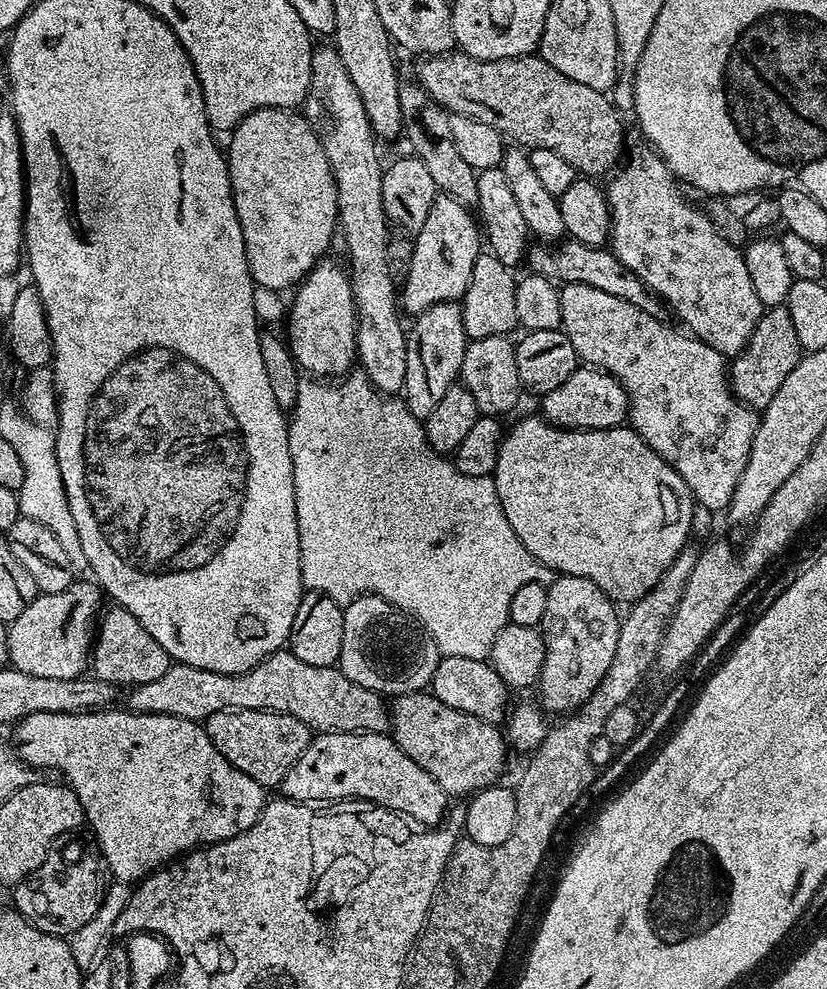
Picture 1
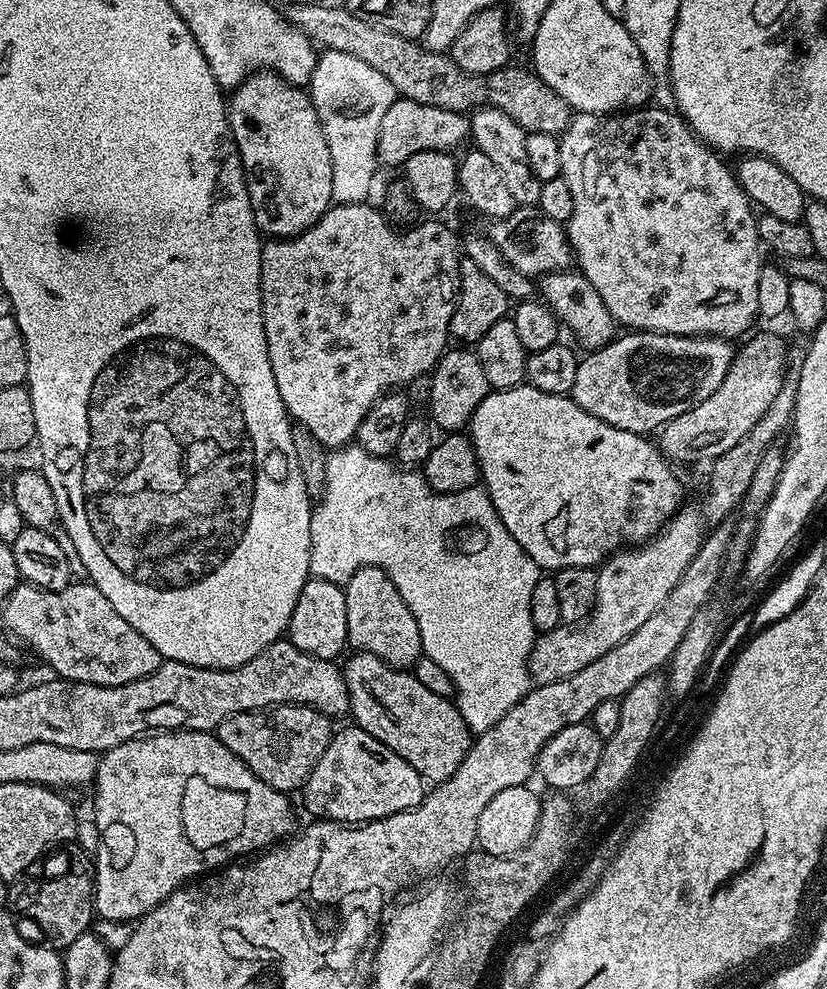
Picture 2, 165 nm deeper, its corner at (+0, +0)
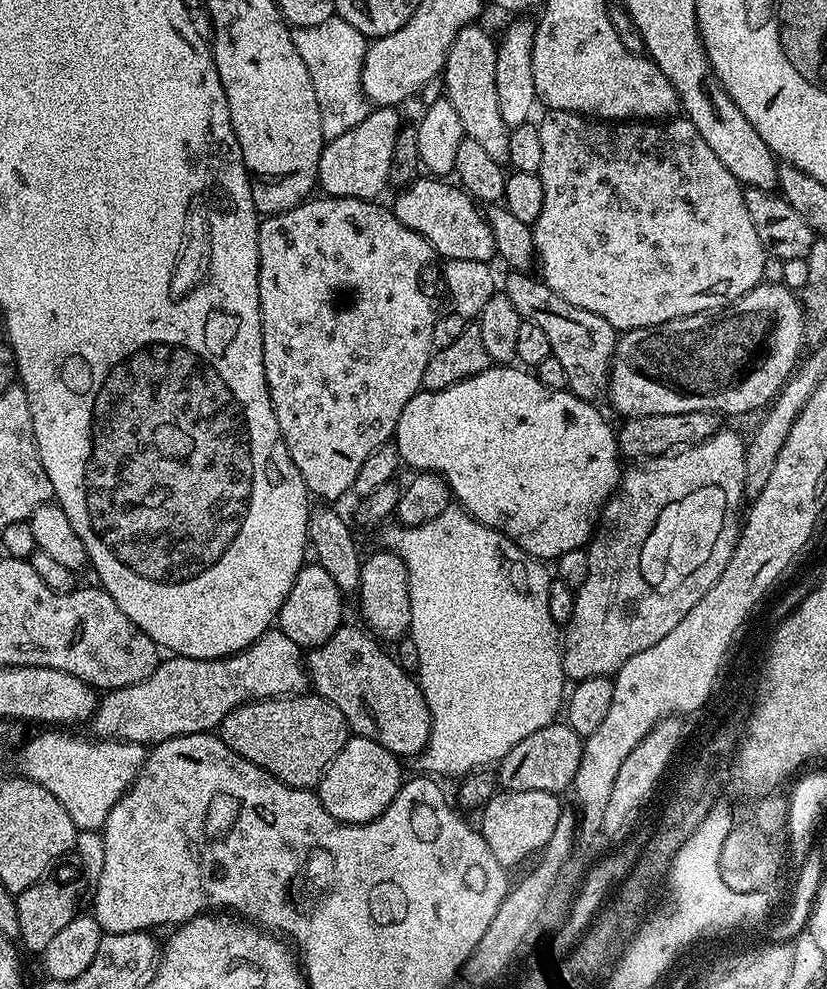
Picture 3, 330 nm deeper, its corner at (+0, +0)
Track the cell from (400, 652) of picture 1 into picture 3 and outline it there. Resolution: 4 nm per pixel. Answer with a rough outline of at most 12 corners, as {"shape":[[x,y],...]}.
{"shape":[[379,550],[360,565],[363,627],[381,641],[409,635],[406,562]]}

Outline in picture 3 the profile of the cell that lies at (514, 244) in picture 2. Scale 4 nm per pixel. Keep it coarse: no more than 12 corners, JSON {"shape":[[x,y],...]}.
{"shape":[[417,178],[390,211],[444,260],[491,261],[485,213],[444,178]]}

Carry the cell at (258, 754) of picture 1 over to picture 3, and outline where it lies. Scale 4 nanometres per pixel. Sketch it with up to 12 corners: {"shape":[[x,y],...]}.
{"shape":[[315,694],[253,700],[220,741],[292,788],[315,789],[346,746]]}

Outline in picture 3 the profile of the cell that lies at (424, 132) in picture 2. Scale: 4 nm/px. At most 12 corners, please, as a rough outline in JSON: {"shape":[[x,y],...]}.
{"shape":[[373,107],[325,143],[324,196],[375,201],[402,119]]}

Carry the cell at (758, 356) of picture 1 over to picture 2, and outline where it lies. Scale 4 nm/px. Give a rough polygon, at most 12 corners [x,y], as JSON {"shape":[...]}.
{"shape":[[760,332],[735,349],[710,398],[659,429],[677,465],[726,454],[789,375],[788,348]]}

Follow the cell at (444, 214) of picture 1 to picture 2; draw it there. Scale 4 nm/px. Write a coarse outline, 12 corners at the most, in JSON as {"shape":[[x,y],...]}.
{"shape":[[333,203],[260,250],[289,417],[343,448],[450,344],[439,219]]}

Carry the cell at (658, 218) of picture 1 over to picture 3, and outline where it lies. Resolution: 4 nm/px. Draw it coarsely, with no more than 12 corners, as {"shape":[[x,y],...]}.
{"shape":[[557,112],[539,279],[617,330],[764,280],[687,118]]}

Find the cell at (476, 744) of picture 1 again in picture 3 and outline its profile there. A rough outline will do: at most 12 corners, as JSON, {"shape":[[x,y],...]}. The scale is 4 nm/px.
{"shape":[[363,627],[307,653],[310,688],[355,735],[415,758],[430,710]]}

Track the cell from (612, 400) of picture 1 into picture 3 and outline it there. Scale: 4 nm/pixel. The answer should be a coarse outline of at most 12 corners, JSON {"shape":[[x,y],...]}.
{"shape":[[801,297],[629,328],[621,417],[759,413],[798,366]]}

